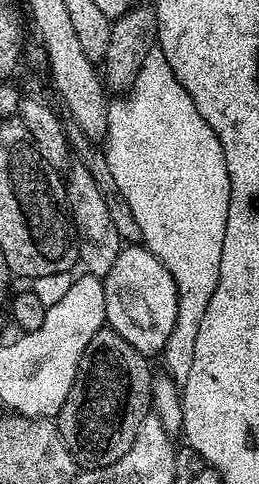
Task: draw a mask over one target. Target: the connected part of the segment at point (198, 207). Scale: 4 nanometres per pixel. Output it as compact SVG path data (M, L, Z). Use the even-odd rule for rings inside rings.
M164 61L160 62L157 69L150 72L143 72L137 79L132 89L124 96L117 96L110 101L107 112L107 132L103 139L103 151L106 156L107 165L111 168L111 173L115 176L116 187L127 200L127 205L131 208L131 213L135 216L135 221L139 224L141 232L141 242L144 247L157 257L164 264L175 280L175 288L178 290L178 312L176 326L166 342L161 358L165 362L169 359L169 354L173 350L181 350L185 346L185 377L191 372L191 365L195 354L195 337L199 330L199 323L207 310L207 304L211 304L211 296L215 296L215 284L219 284L219 260L223 257L223 232L227 232L227 204L229 203L229 177L227 176L227 164L223 160L223 148L219 144L219 136L211 132L211 124L199 116L199 108L195 108L195 100L187 96L187 88L179 84L175 72L166 66Z

